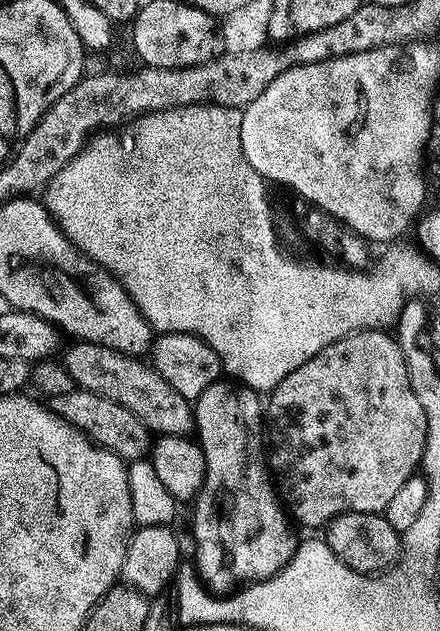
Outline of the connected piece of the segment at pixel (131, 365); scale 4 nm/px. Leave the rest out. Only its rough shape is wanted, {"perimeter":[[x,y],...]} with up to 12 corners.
{"perimeter":[[89,340],[62,355],[77,386],[188,436],[193,405],[151,363]]}

